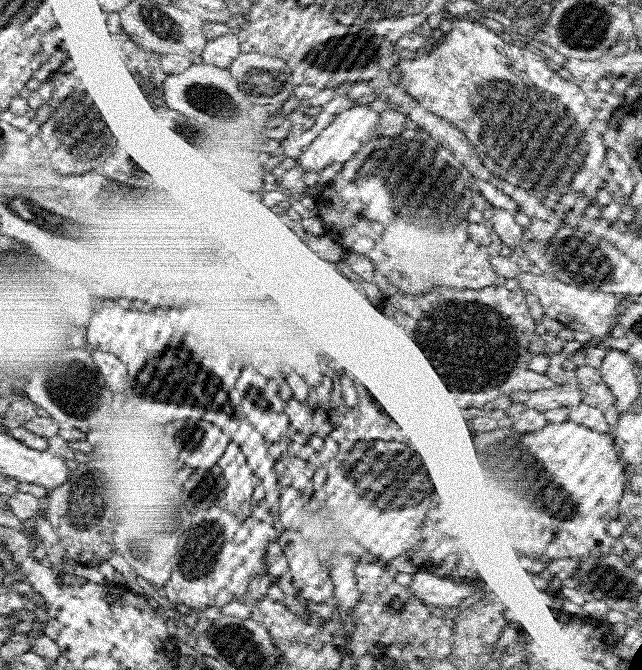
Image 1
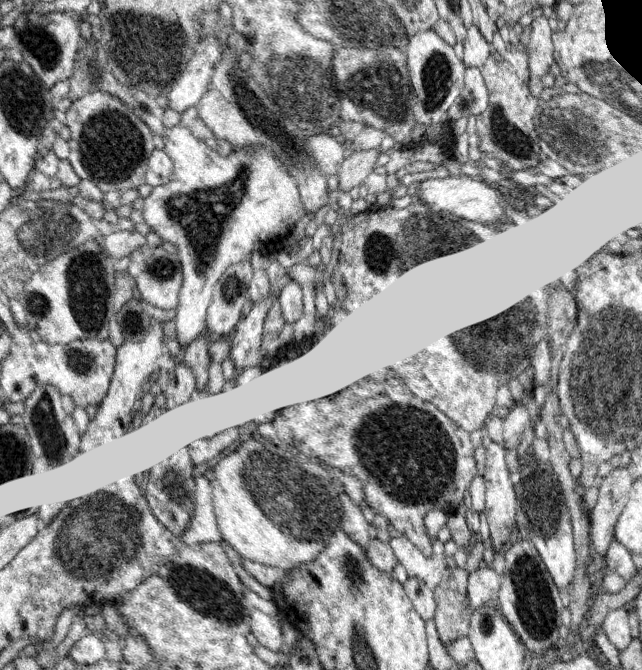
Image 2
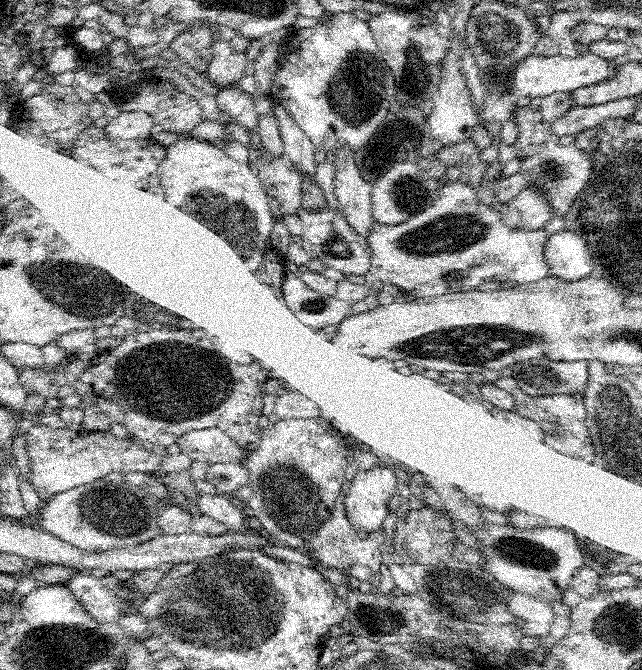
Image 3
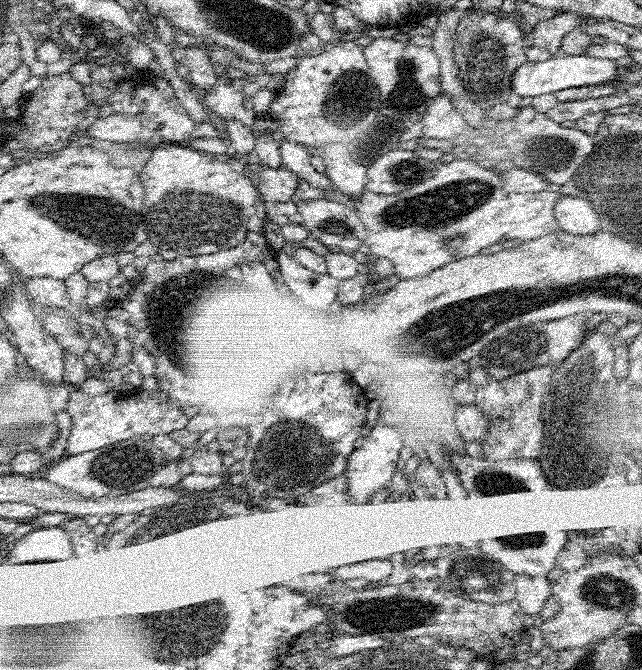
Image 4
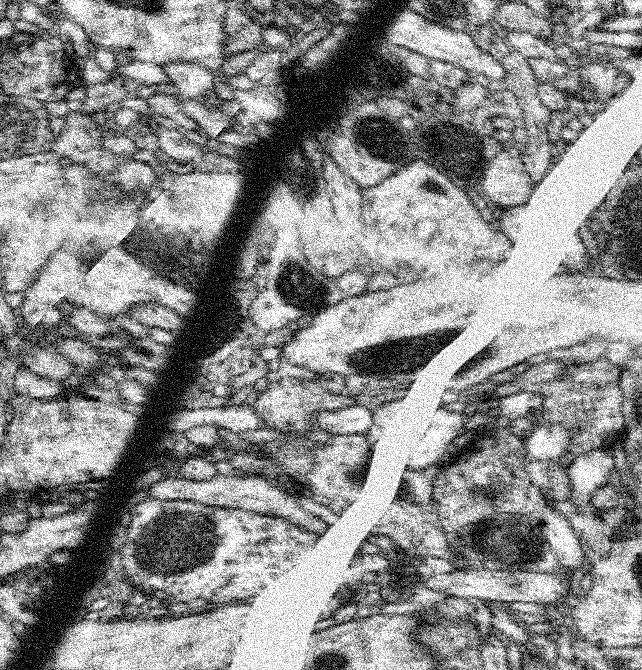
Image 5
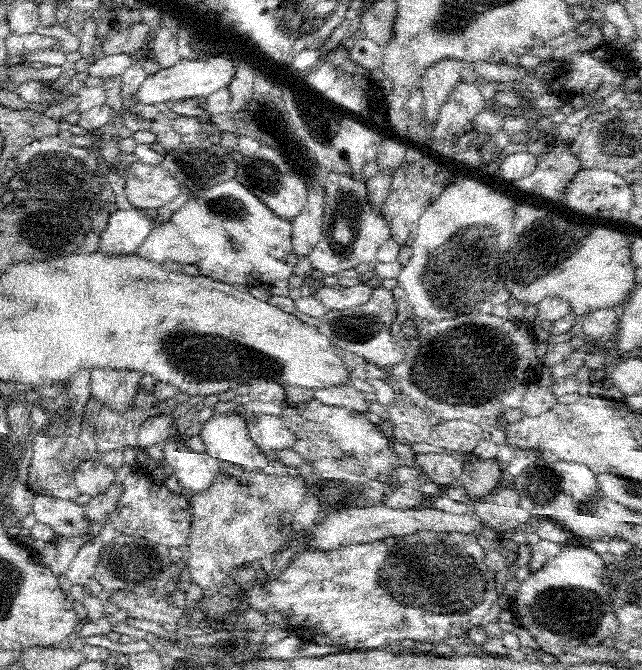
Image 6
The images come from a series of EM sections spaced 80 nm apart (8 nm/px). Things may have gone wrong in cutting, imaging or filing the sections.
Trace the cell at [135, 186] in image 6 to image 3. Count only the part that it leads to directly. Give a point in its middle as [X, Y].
[525, 211]

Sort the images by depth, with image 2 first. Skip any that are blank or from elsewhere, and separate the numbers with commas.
2, 1, 4, 3, 6, 5

